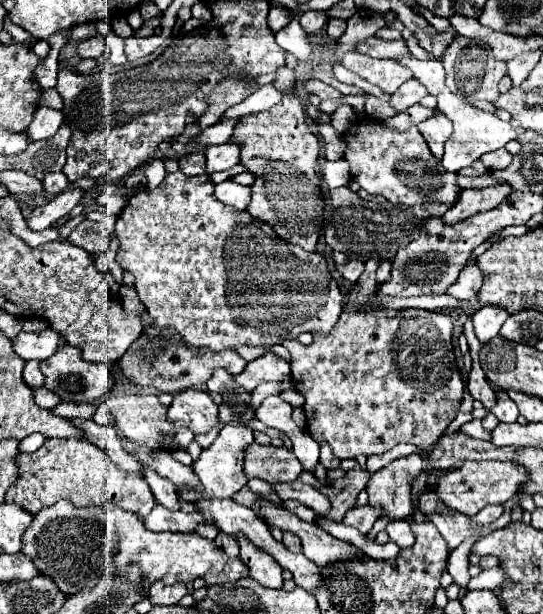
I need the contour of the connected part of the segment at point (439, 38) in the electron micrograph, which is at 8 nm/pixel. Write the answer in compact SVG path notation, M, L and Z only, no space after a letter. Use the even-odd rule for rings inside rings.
M414 31L414 37L418 39L420 47L430 55L430 59L442 59L456 35L452 31L436 31L436 33Z

